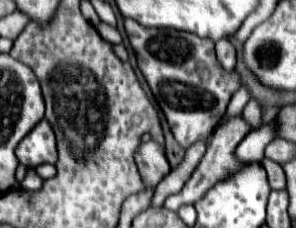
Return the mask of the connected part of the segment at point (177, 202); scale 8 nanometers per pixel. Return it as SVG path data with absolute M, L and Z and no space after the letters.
M232 117L232 119L226 121L226 125L218 127L218 129L214 131L210 143L208 143L206 155L202 157L202 161L200 161L198 167L194 169L192 177L186 181L184 189L182 189L180 193L176 193L176 195L170 195L170 197L164 201L164 207L170 209L170 211L178 211L182 205L196 205L196 203L208 193L208 189L212 189L212 187L214 187L216 183L220 183L220 181L226 181L226 179L228 179L230 175L234 175L236 171L240 171L240 169L244 167L244 163L236 157L236 147L238 147L238 143L246 137L248 131L250 131L250 127L246 125L246 121L244 121L242 117Z

